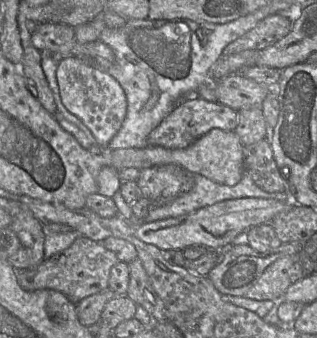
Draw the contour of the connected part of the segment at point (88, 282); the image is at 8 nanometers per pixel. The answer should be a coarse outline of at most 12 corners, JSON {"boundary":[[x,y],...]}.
{"boundary":[[80,236],[37,267],[16,271],[26,291],[78,304],[109,289],[119,261]]}

